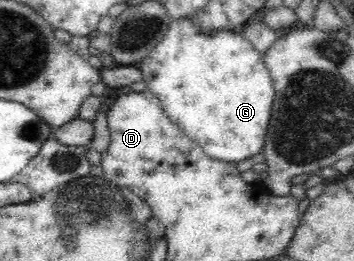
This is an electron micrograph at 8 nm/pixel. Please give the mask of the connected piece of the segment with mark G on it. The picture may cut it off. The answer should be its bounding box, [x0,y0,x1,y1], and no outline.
[138,16,274,163]

